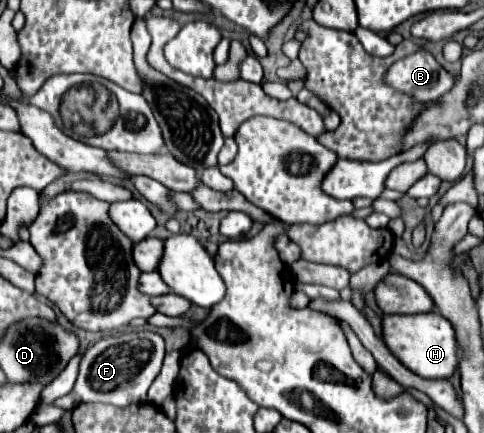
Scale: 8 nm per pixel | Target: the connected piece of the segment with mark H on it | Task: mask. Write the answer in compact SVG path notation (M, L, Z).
M436 310L432 314L408 314L408 316L384 314L382 338L386 346L392 350L392 354L396 354L396 358L400 358L404 366L408 366L422 378L448 380L458 370L458 358L456 358L458 344L452 324L446 318L440 318Z

